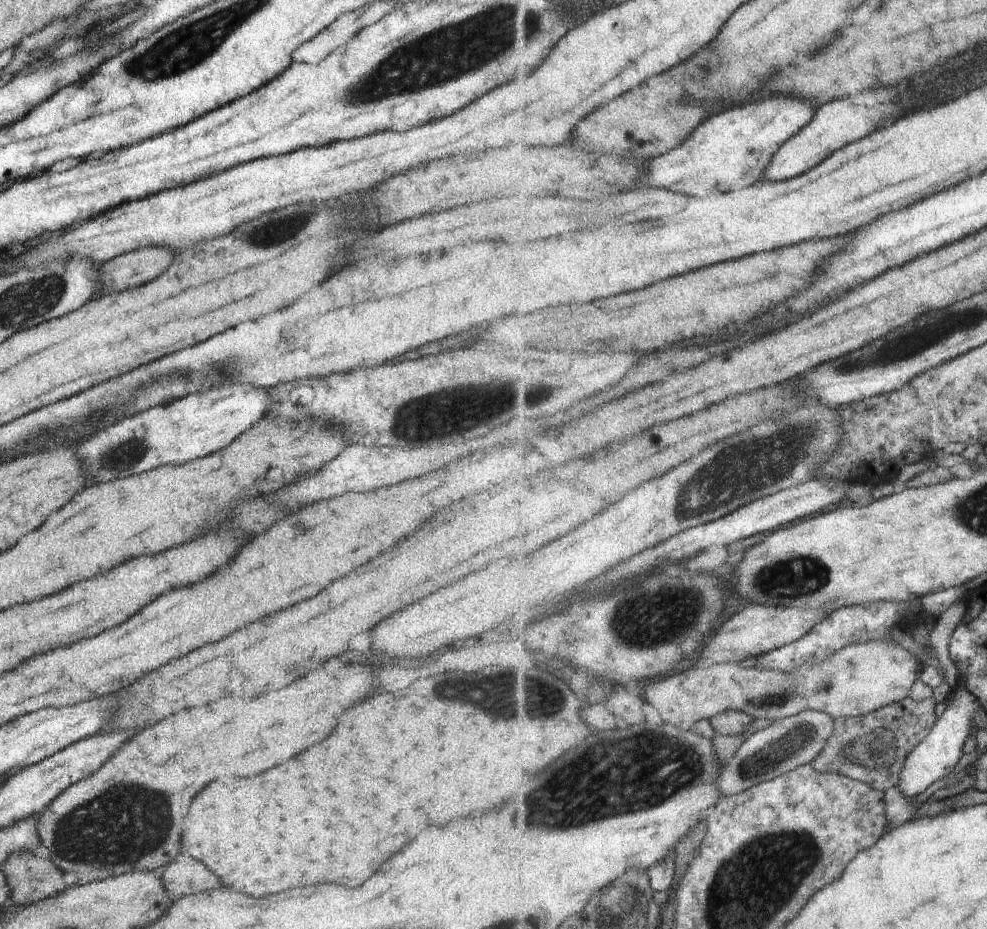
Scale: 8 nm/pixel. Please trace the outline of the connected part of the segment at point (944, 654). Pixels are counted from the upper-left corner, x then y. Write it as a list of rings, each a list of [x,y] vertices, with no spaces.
[[[966,595],[962,600],[954,603],[939,619],[936,619],[930,633],[930,646],[943,669],[946,682],[953,690],[960,680],[960,670],[951,658],[951,638],[969,609],[967,604]]]

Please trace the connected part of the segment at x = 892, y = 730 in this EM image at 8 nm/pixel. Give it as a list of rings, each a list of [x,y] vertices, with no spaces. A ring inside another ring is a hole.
[[[911,696],[861,717],[838,717],[834,734],[812,765],[823,773],[848,775],[878,789],[890,790],[899,786],[907,759],[933,734],[938,721],[934,697],[917,701]]]

